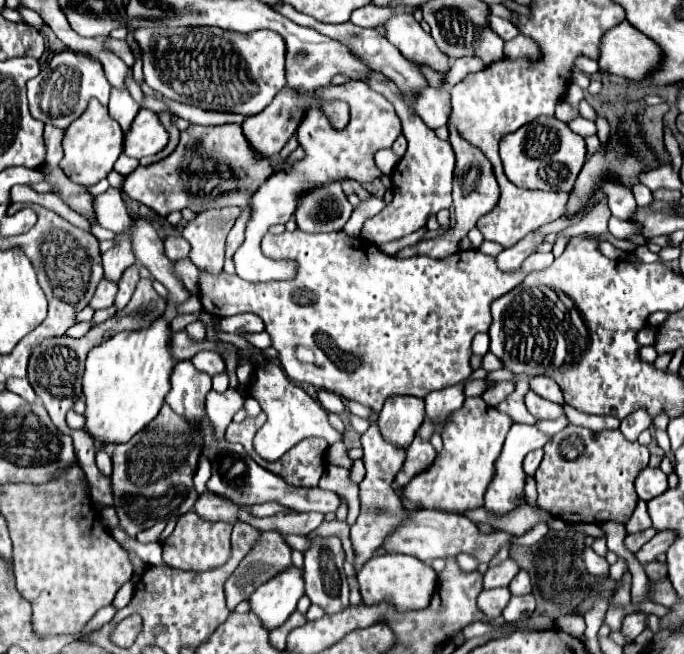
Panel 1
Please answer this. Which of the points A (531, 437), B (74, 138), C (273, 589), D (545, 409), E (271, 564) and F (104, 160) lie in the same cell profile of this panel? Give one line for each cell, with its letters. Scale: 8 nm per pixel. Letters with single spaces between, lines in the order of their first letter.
A
B F
C
D
E

